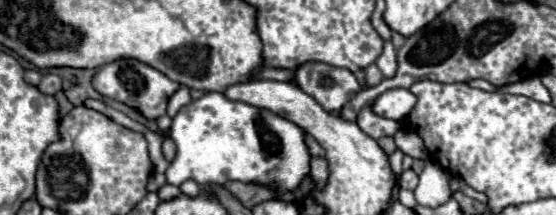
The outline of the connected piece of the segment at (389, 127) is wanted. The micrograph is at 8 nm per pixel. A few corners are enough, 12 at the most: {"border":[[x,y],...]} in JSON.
{"border":[[362,107],[356,121],[374,139],[394,135],[398,121]]}

